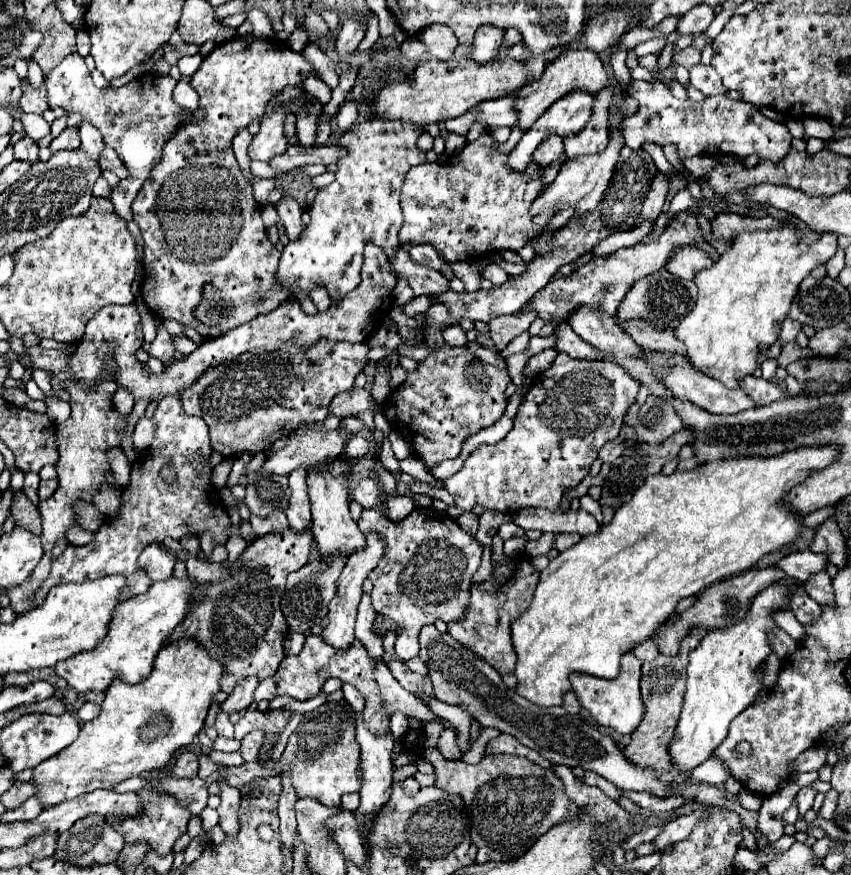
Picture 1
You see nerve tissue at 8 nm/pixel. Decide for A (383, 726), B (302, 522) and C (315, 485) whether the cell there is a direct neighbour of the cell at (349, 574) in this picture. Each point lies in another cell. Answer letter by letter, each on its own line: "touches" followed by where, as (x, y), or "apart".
A: touches (332, 645)
B: apart
C: touches (360, 549)

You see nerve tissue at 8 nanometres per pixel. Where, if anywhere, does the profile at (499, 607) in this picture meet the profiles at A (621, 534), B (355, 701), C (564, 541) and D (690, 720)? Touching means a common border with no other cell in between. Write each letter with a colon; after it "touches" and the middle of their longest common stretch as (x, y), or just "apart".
A: touches (516, 619)
B: apart
C: apart
D: apart

